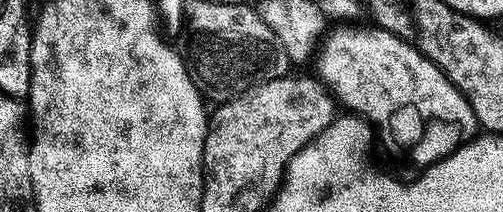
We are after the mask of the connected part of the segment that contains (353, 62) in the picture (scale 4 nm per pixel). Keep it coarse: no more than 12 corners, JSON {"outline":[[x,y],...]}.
{"outline":[[336,28],[318,74],[427,168],[477,137],[467,96],[389,30]]}

